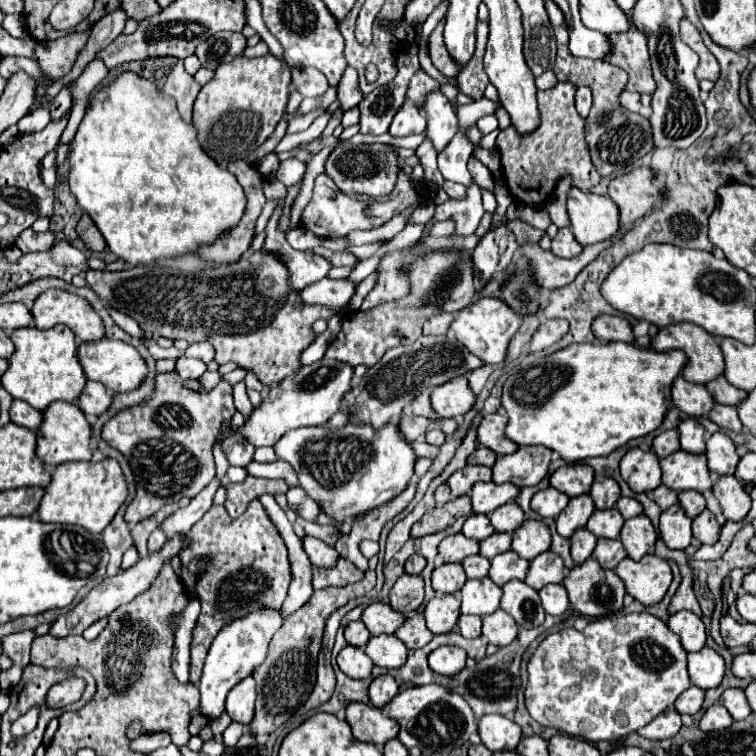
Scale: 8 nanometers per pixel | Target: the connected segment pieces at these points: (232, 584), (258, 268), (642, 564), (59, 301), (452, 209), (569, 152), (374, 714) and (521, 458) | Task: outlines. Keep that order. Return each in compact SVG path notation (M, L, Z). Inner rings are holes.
M258 499L252 501L238 519L232 519L222 505L212 505L208 513L190 529L188 539L192 541L190 549L180 553L180 561L184 565L190 563L194 557L210 559L206 573L202 573L196 583L202 613L198 617L192 639L190 683L198 683L206 653L216 633L230 621L254 613L256 609L278 609L286 599L292 575L286 545Z
M264 249L252 253L246 251L244 257L232 265L206 267L194 273L172 269L172 267L160 267L160 265L140 265L120 273L88 269L86 277L88 277L88 285L94 289L98 297L106 299L114 309L134 317L146 333L168 337L168 339L186 339L188 343L196 343L204 339L214 345L216 361L220 365L232 361L242 369L252 371L256 379L264 385L276 385L300 367L298 359L302 349L306 349L314 339L310 325L316 319L330 319L334 315L342 315L350 311L350 305L338 311L332 311L324 305L304 305L300 301L298 291L288 289L288 269L280 265L278 257L272 257L272 253Z
M644 555L642 561L626 557L618 563L616 575L624 581L626 593L646 607L660 603L672 583L668 563L656 555Z
M48 289L42 293L32 307L32 315L38 329L52 329L54 325L62 323L70 327L84 343L98 341L106 335L100 315L88 301L60 289Z
M478 185L468 187L468 195L462 201L448 199L442 205L436 205L436 215L438 221L454 221L454 233L452 237L468 237L474 235L478 229L478 223L484 215L482 207L482 195Z
M559 82L551 89L538 90L538 109L542 123L532 135L518 135L512 127L498 133L496 147L502 157L502 171L516 201L539 205L548 199L558 181L564 177L570 177L572 187L582 191L590 191L594 185L598 185L600 175L590 161L588 145L584 141L584 119L574 107L576 89L576 86L568 82ZM523 191L528 191L528 195L524 195Z
M350 703L346 709L346 721L350 723L354 737L364 743L384 745L398 735L398 723L372 705Z
M520 447L512 455L498 457L494 469L494 483L514 483L516 487L538 485L550 467L552 449L546 447Z

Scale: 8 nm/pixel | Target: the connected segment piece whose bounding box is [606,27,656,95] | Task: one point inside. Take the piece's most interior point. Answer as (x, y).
(630, 53)

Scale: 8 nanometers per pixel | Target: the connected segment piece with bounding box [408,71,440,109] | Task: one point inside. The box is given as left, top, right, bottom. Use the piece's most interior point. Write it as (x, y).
(421, 85)

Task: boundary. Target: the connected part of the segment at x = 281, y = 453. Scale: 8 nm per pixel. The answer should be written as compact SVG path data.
M398 419L390 421L390 425L384 425L384 429L370 429L370 425L352 425L352 423L340 429L330 429L324 425L294 429L292 433L286 433L284 437L280 437L280 441L276 441L274 451L282 461L294 467L300 485L308 491L312 499L320 501L326 515L336 519L338 523L352 521L352 517L358 517L402 493L414 475L416 463L416 453L412 445L402 437Z

